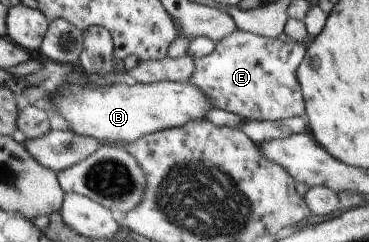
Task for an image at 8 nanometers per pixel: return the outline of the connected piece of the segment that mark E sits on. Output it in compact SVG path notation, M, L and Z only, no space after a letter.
M237 28L231 35L214 43L208 55L194 59L193 75L188 82L207 97L211 107L247 120L285 121L304 115L296 71L305 50L306 43L295 43L283 37L271 39Z

